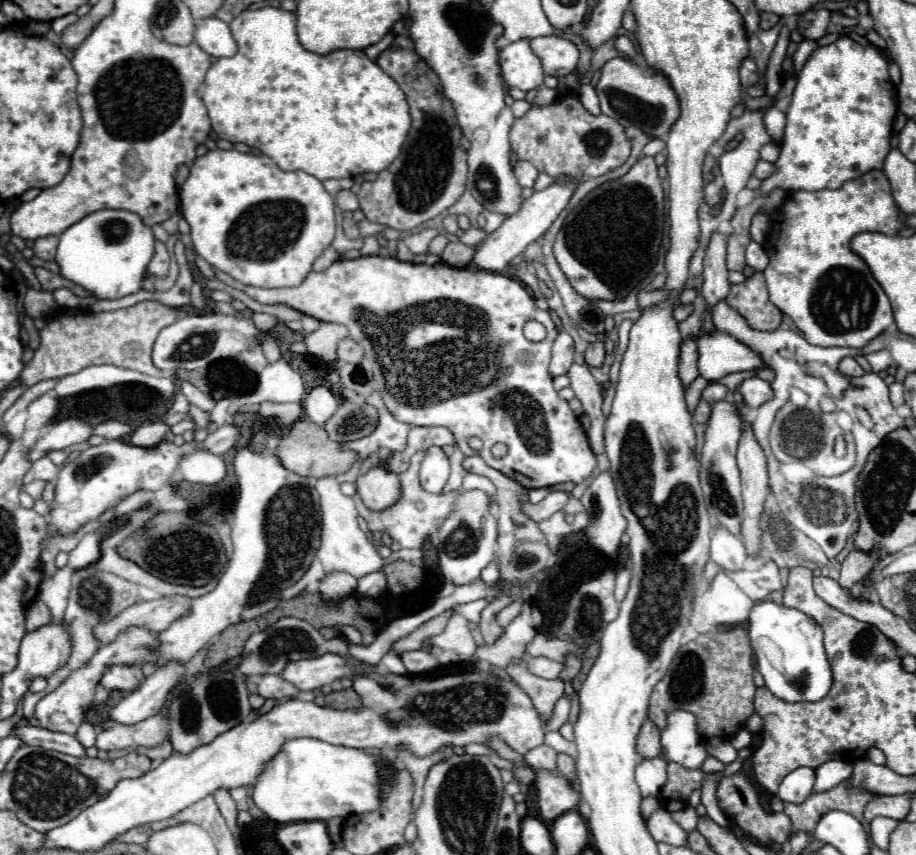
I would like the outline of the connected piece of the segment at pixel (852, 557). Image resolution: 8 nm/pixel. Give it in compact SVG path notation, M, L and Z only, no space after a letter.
M853 549L847 555L847 559L843 561L839 585L853 587L857 581L861 581L873 569L875 561L877 561L877 551L859 551L859 549Z

